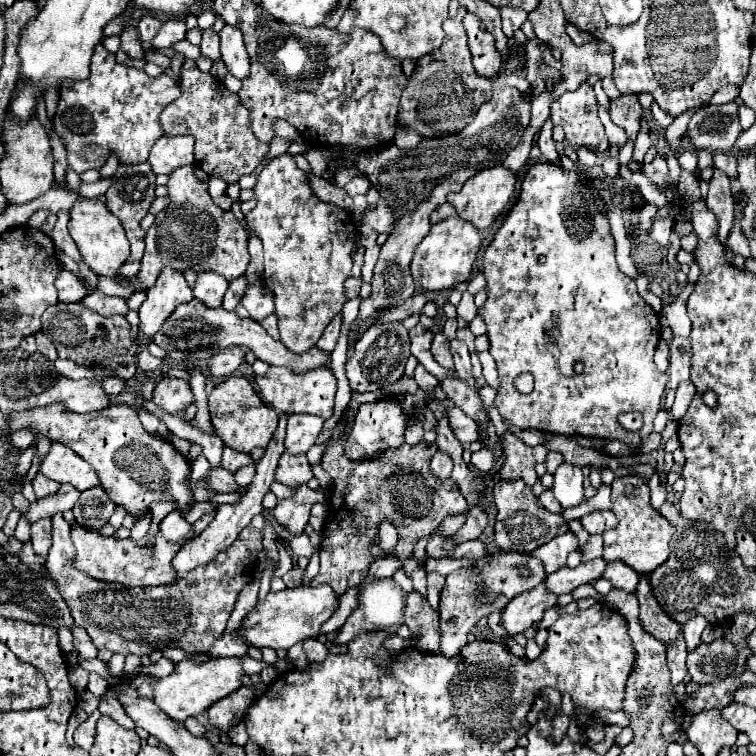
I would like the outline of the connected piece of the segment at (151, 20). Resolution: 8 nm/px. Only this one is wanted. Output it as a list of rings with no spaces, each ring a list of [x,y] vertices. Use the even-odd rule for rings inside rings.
[[[150,15],[142,17],[140,23],[138,23],[138,33],[140,33],[142,43],[152,43],[152,39],[156,37],[160,25],[162,25],[162,23],[160,23],[156,17],[150,17]]]

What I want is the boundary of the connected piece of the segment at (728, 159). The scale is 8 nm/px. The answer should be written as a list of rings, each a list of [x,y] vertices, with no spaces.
[[[714,153],[714,167],[724,171],[730,181],[736,181],[738,171],[736,171],[736,157],[732,153]]]

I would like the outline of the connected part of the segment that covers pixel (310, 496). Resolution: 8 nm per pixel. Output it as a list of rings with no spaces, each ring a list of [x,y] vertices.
[[[308,485],[294,489],[290,499],[278,501],[274,509],[276,521],[286,527],[292,535],[302,535],[304,527],[310,519],[310,509],[318,501],[328,501],[329,493],[326,490],[312,490]]]

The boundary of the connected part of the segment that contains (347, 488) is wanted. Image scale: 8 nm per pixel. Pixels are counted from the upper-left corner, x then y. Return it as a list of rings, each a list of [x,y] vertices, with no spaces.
[[[344,439],[326,449],[322,469],[332,477],[334,485],[330,487],[328,515],[320,543],[320,573],[312,579],[312,585],[328,583],[336,595],[342,595],[352,585],[360,585],[368,565],[374,561],[368,553],[368,543],[376,541],[376,529],[382,517],[388,517],[398,527],[400,541],[396,553],[404,561],[412,557],[414,545],[422,537],[428,537],[444,517],[468,513],[468,505],[458,505],[456,483],[452,479],[438,481],[430,475],[428,461],[434,453],[436,445],[418,443],[388,449],[378,461],[348,461],[344,457]]]

